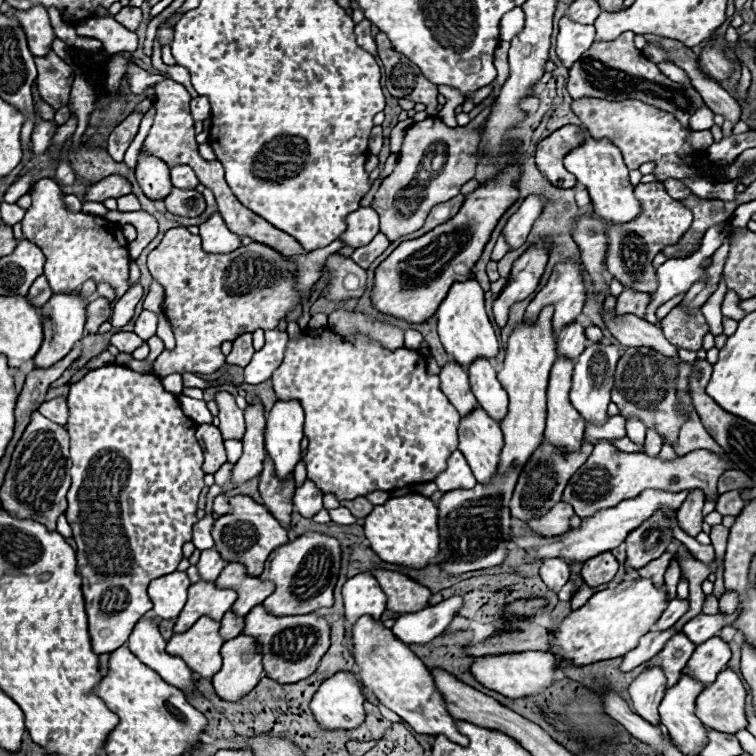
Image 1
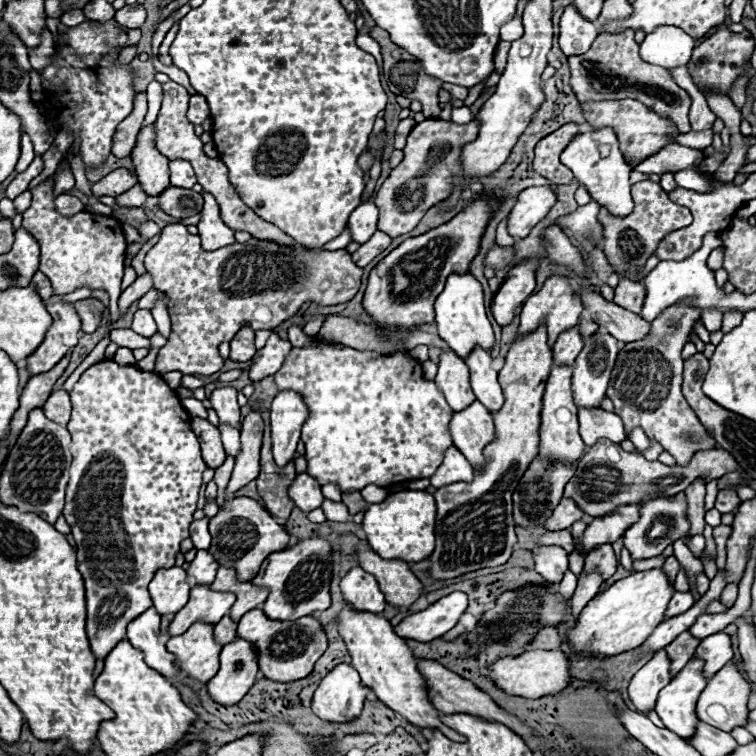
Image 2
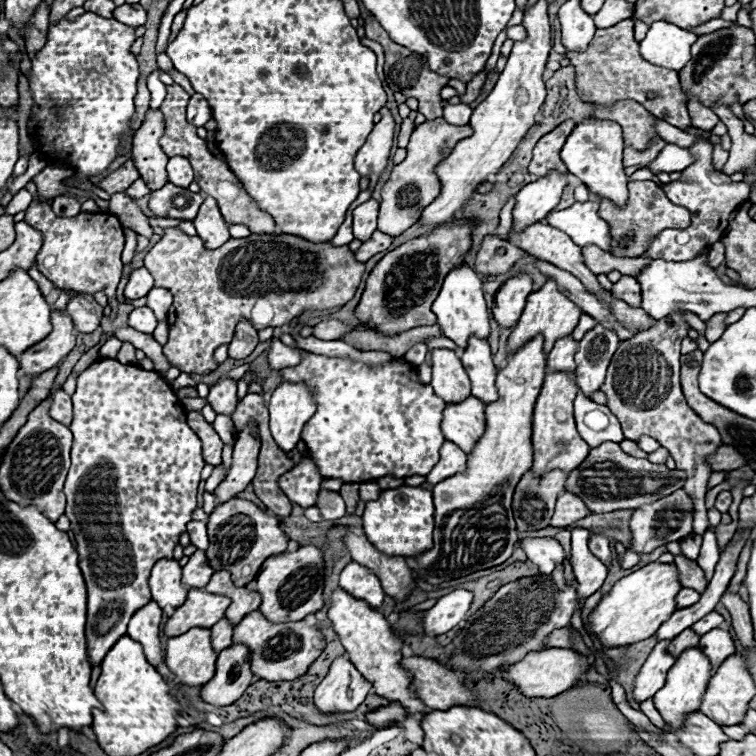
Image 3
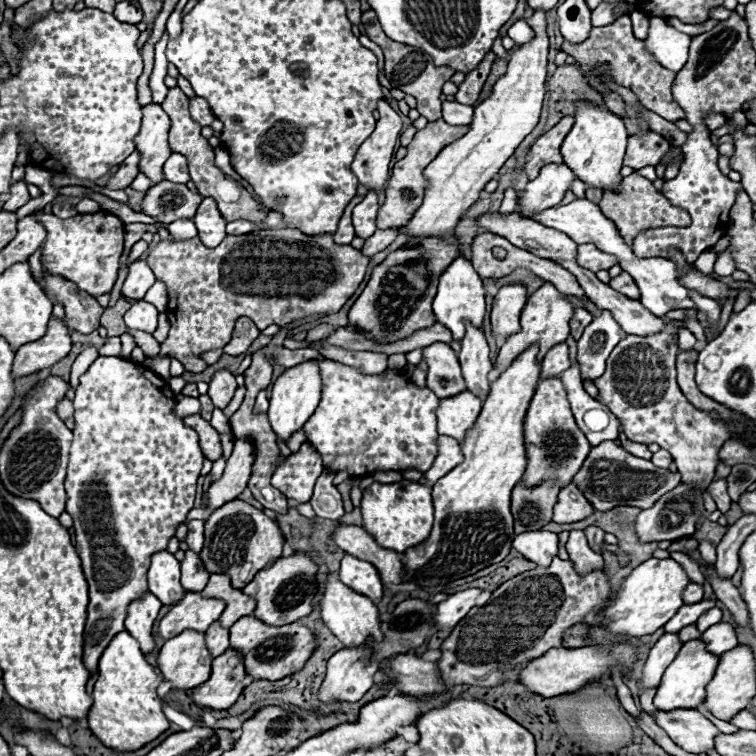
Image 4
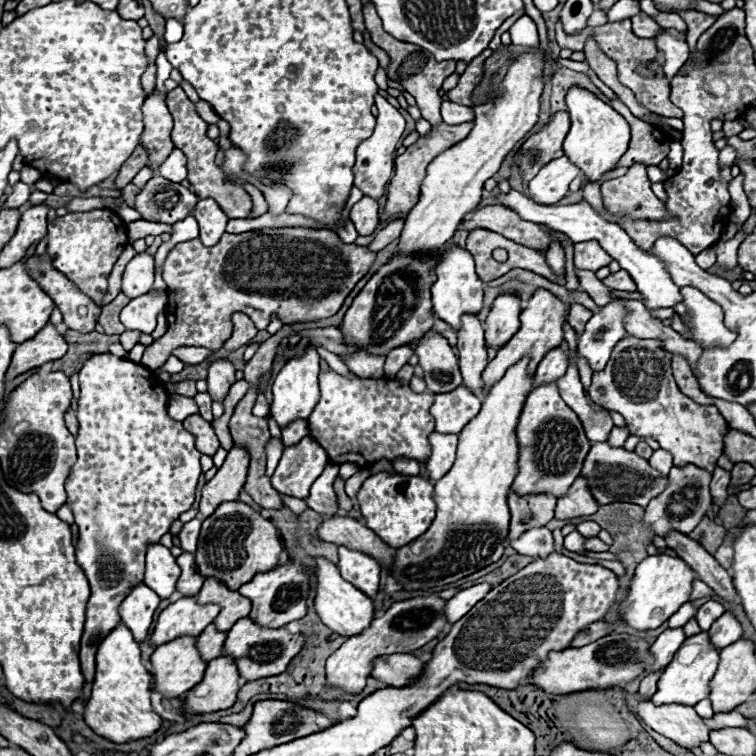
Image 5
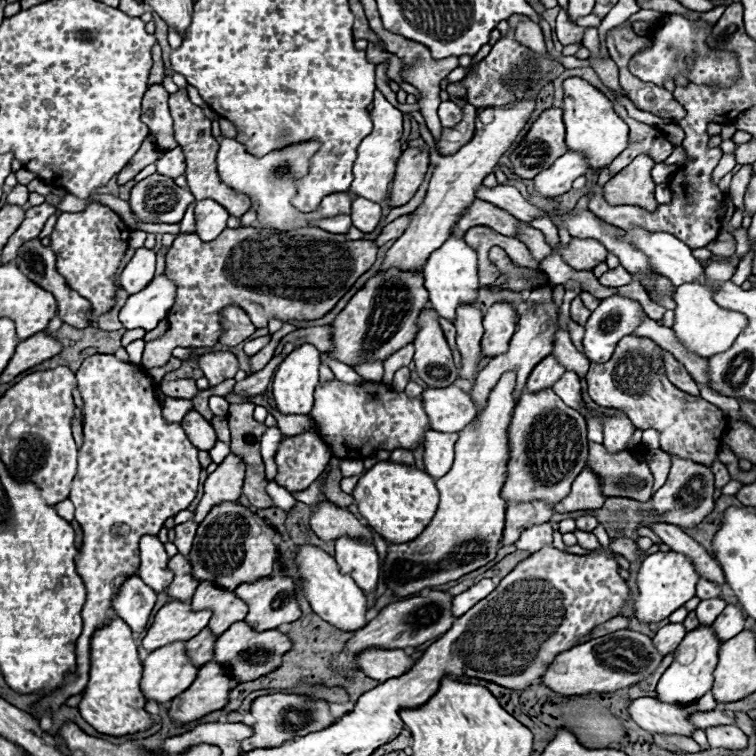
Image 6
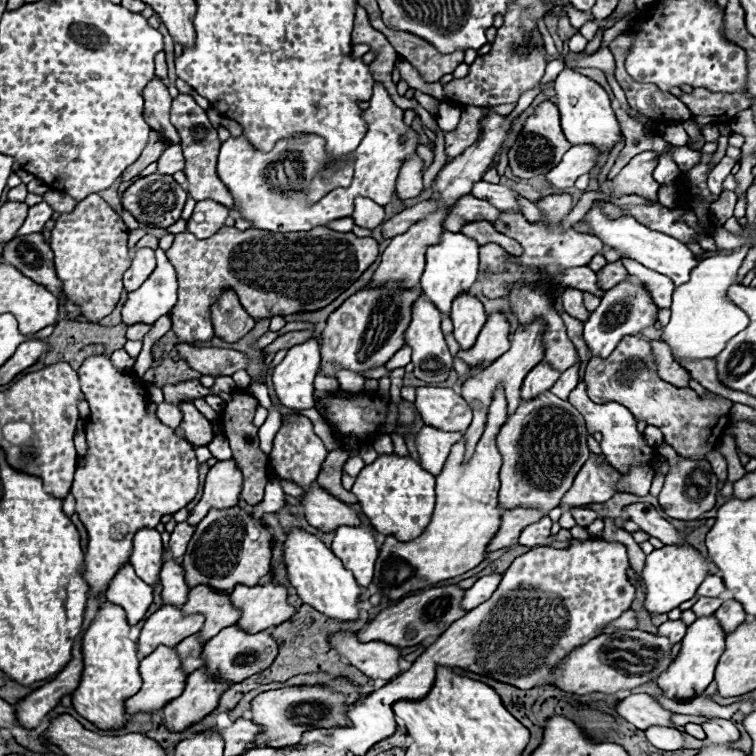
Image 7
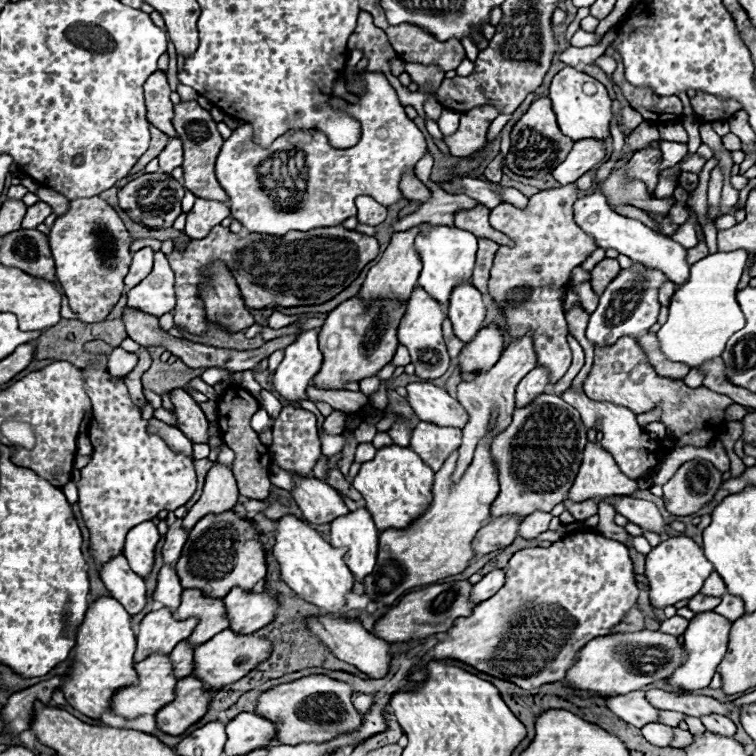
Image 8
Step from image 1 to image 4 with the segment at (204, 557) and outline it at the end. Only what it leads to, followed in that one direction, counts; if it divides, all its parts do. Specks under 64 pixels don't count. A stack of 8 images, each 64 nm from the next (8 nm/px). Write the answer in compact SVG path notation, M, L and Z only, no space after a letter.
M186 552L182 562L182 586L186 592L202 592L210 574L200 566L200 556L196 552Z

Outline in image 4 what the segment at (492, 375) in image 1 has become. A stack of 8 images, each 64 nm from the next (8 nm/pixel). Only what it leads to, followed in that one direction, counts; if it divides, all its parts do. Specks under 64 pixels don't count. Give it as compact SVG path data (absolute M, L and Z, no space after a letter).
M468 324L466 336L462 338L460 344L462 344L462 350L458 354L458 360L462 366L462 374L466 378L468 390L472 390L472 394L476 394L478 398L486 400L486 396L490 394L488 374L492 372L488 342L486 342L482 330Z

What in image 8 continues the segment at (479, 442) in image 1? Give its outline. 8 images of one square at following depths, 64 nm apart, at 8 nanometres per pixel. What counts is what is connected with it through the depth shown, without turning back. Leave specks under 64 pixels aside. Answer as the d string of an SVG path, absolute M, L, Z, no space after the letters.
M416 382L408 384L406 390L408 390L408 402L420 420L460 430L468 422L468 412L444 388L438 388L430 382Z

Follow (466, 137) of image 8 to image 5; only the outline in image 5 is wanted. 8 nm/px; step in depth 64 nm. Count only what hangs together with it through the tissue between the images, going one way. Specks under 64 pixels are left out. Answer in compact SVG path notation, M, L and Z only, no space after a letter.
M444 122L436 124L430 128L430 132L426 136L420 136L412 146L406 148L406 152L402 156L396 158L396 166L394 166L394 176L388 184L388 200L384 206L384 212L380 216L380 222L384 220L402 220L406 218L406 214L412 210L412 206L416 206L418 196L420 196L420 182L422 182L422 174L426 170L426 166L432 162L432 158L436 158L442 150L454 146L456 142L464 140L468 136L468 132L472 130L474 122L464 122L458 126L448 126Z

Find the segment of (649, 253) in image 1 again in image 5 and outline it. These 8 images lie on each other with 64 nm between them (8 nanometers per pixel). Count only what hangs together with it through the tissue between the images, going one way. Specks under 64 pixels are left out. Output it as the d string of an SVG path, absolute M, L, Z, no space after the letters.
M630 166L626 176L602 182L604 208L610 214L620 214L626 218L640 220L664 220L670 218L666 202L662 202L652 190L646 176L646 166Z

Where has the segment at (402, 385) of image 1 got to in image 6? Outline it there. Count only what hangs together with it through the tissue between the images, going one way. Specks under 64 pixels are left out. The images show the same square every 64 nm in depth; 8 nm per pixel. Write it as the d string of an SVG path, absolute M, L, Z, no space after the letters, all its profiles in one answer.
M336 378L330 384L318 384L312 418L332 456L342 460L364 460L380 450L394 452L396 448L412 452L424 444L424 434L430 428L420 396L412 398L406 396L406 392L394 392L392 386L382 382L346 384Z

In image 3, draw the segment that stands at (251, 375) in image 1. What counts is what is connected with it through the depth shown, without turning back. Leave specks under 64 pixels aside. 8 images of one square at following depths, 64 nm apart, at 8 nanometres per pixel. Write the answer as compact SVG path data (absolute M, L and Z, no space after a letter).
M272 338L270 346L266 350L266 364L270 370L282 370L288 366L296 366L300 362L300 350L286 346L280 342L280 338Z

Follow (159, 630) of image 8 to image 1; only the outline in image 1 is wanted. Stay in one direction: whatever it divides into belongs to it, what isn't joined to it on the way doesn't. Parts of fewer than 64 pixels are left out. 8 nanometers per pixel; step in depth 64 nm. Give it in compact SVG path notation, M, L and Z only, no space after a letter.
M200 580L200 582L192 584L188 588L188 602L186 602L184 610L180 612L180 616L176 618L174 632L180 634L180 632L188 630L202 616L220 620L224 616L224 612L228 612L232 608L236 598L238 598L236 590L218 588L214 582Z

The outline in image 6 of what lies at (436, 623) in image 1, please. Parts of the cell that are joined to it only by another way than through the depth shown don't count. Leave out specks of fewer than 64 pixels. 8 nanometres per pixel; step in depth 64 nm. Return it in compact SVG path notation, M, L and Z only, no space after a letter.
M484 578L478 584L474 584L472 588L464 590L458 596L454 596L454 600L452 600L452 614L454 614L454 618L460 618L460 614L468 612L476 602L486 598L494 588L496 588L494 580L492 578Z

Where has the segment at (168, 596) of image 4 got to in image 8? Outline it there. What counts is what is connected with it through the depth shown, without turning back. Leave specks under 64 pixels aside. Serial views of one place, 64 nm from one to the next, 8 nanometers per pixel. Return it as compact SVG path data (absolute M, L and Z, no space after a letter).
M142 522L134 526L126 536L124 556L128 558L132 570L142 578L148 578L154 568L154 550L160 540L158 528L154 522Z

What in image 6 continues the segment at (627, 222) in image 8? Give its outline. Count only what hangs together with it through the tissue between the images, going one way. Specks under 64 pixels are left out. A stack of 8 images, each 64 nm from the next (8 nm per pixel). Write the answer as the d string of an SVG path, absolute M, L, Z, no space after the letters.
M632 228L624 232L624 240L644 252L650 258L654 270L670 278L674 286L680 286L684 282L706 282L702 264L692 256L692 250L672 234L650 234L646 230Z

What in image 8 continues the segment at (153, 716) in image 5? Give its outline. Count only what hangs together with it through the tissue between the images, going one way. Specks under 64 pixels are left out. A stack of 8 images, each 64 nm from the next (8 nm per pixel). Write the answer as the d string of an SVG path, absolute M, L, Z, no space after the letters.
M110 596L98 598L86 612L86 618L76 632L74 666L62 686L68 704L94 720L100 720L102 714L108 714L114 692L138 682L134 670L134 648L136 638L130 628L130 614Z

